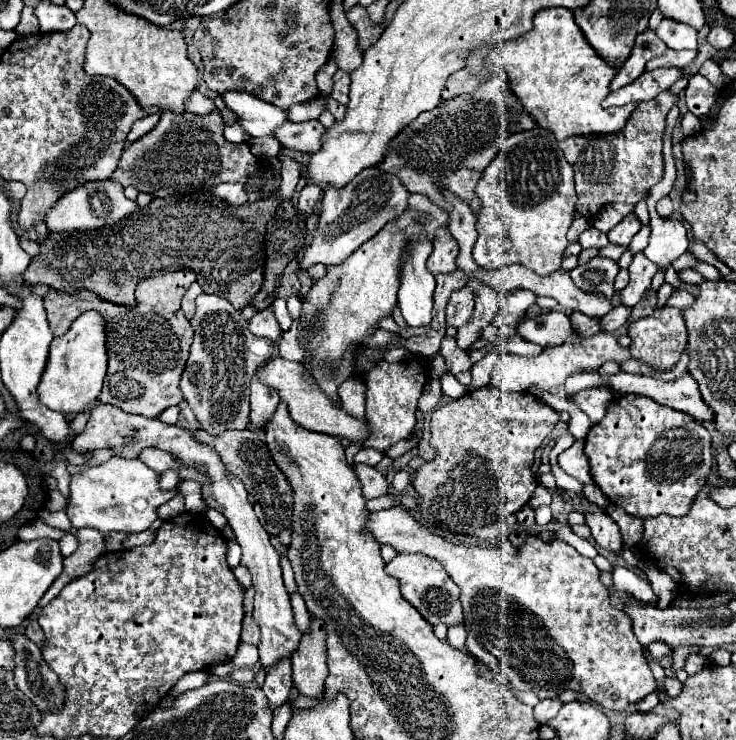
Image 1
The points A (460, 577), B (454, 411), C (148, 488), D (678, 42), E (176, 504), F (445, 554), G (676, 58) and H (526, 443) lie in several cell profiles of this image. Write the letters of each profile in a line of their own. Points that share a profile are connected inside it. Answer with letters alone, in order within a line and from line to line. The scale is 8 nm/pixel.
A F
B H
C
D
E
G

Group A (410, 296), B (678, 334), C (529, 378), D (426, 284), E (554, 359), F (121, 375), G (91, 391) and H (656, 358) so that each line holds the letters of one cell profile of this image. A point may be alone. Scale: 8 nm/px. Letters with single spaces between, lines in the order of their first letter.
A D
B H
C E
F
G

